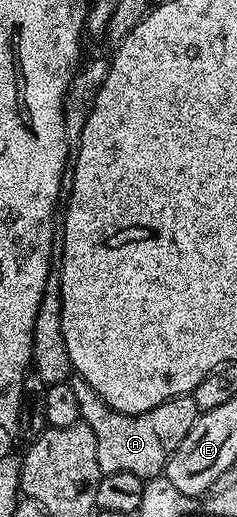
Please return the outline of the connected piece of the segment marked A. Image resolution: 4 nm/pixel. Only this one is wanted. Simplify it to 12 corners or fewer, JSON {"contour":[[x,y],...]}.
{"contour":[[75,375],[103,474],[163,475],[200,415],[190,394],[133,416]]}

